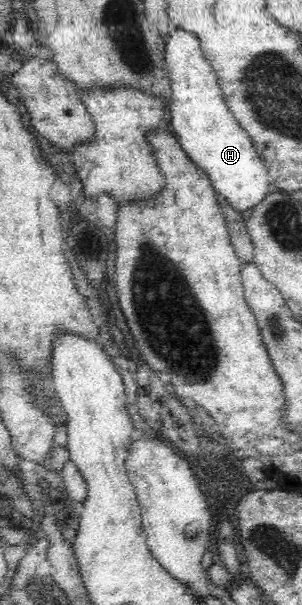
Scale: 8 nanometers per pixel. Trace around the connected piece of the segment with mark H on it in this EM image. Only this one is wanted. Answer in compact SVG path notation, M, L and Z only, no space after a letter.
M170 26L165 43L165 67L170 79L169 111L176 139L182 149L211 181L218 198L237 214L257 208L274 189L249 136L226 108L221 88L210 65L204 60L198 39L192 33Z

